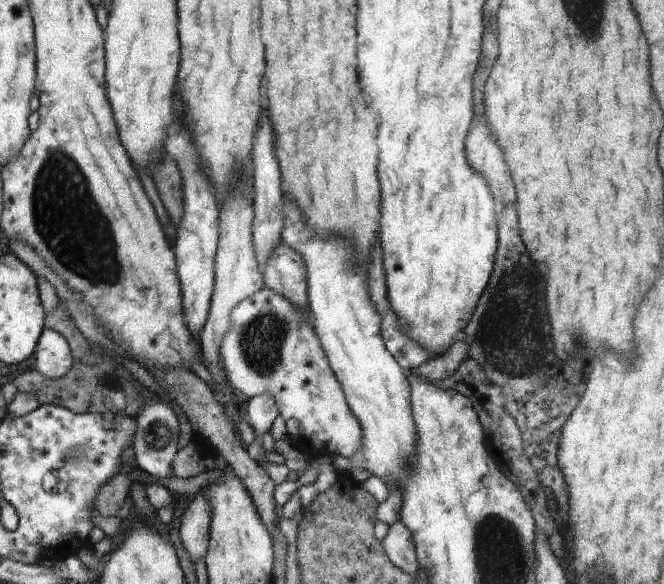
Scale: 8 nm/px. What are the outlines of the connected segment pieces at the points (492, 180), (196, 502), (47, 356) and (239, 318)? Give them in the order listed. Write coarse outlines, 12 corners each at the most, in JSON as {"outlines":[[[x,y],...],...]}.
{"outlines":[[[486,119],[472,120],[468,164],[488,183],[496,214],[517,199]],[[202,491],[186,506],[180,544],[194,564],[206,556],[212,506]],[[44,327],[36,349],[36,370],[49,379],[70,372],[68,341]],[[264,286],[220,354],[290,447],[355,456],[360,425],[308,312]]]}

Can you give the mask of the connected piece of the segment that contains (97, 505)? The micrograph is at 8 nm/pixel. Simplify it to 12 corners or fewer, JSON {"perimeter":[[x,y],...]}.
{"perimeter":[[113,476],[98,490],[94,508],[104,518],[128,498],[131,480]]}

